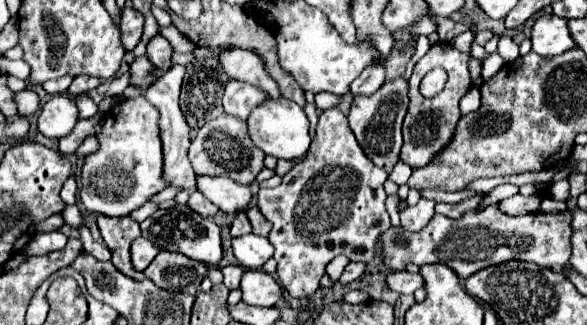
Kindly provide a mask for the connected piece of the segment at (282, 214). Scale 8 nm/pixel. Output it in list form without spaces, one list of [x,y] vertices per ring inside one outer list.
[[[338,108],[324,110],[306,158],[282,176],[278,188],[262,188],[258,192],[258,208],[274,224],[268,240],[274,246],[274,258],[278,262],[278,282],[290,296],[310,298],[320,288],[320,278],[326,274],[328,262],[338,254],[346,254],[350,260],[370,262],[380,252],[380,236],[390,228],[390,218],[384,206],[386,178],[388,174],[372,164],[358,146],[348,128],[348,118]]]

